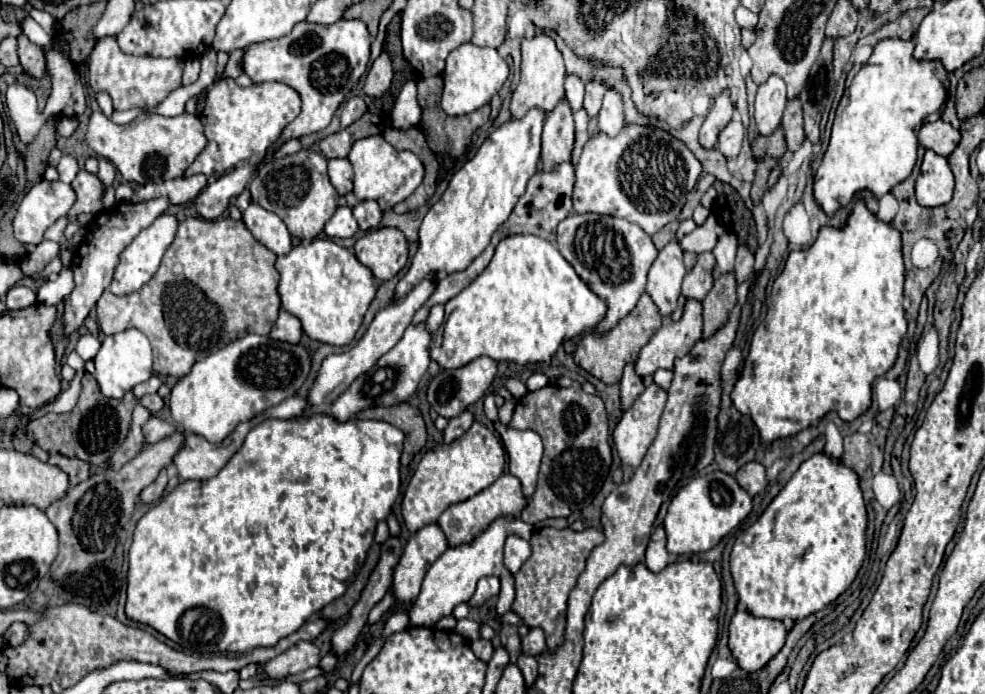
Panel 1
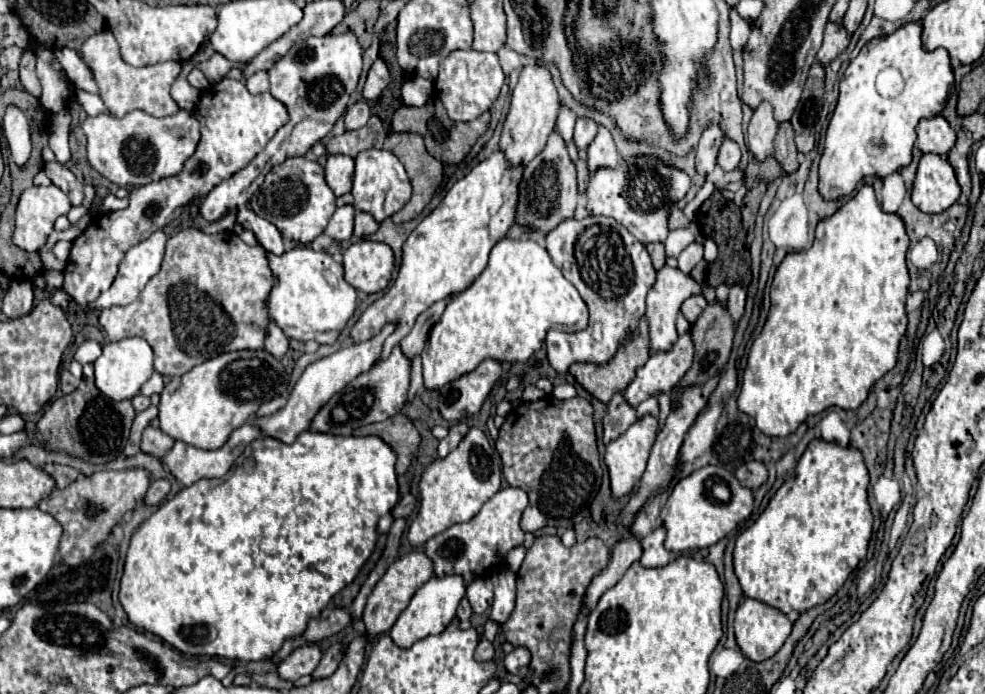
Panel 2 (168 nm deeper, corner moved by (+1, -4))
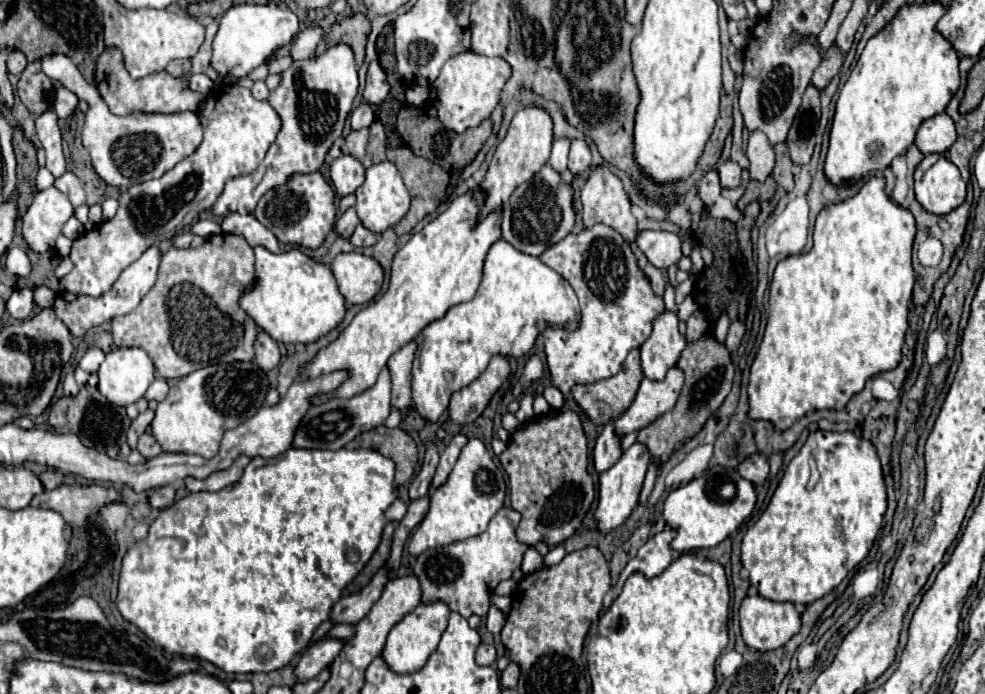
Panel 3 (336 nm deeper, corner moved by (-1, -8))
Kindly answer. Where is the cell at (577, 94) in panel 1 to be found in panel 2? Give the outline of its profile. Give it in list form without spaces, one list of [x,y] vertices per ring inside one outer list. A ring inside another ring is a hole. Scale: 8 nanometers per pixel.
[[[561,106],[561,112],[559,112],[559,118],[557,118],[557,132],[561,134],[565,146],[571,144],[571,138],[573,138],[573,126],[575,126],[575,114]]]

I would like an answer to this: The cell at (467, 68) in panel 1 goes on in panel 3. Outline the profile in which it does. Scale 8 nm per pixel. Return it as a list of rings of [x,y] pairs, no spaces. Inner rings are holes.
[[[463,52],[449,58],[431,86],[431,102],[437,108],[439,120],[455,132],[465,132],[467,128],[481,124],[497,106],[499,94],[509,76],[511,66],[503,58],[489,58],[475,52]]]

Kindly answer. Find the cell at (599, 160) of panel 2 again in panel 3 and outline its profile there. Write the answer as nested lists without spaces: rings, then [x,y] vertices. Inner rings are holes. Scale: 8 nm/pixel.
[[[601,164],[601,166],[591,168],[591,174],[581,190],[581,202],[583,202],[583,222],[587,228],[597,222],[603,222],[607,226],[613,226],[617,232],[621,232],[621,236],[625,236],[625,240],[633,242],[633,236],[637,234],[637,220],[631,214],[631,204],[623,190],[621,178],[617,174],[613,174],[609,166]]]

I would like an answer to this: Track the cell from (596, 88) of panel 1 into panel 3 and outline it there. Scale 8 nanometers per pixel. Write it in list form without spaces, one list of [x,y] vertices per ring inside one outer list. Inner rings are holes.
[[[575,138],[571,142],[571,152],[569,152],[569,170],[573,176],[585,172],[591,166],[591,150],[589,144],[583,138]]]

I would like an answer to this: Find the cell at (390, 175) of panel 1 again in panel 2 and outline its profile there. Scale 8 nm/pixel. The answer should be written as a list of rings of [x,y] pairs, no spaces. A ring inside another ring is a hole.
[[[365,150],[355,158],[355,176],[353,176],[353,196],[355,210],[369,212],[377,222],[391,218],[397,210],[401,210],[411,198],[411,182],[409,176],[399,162],[399,158],[389,150]]]

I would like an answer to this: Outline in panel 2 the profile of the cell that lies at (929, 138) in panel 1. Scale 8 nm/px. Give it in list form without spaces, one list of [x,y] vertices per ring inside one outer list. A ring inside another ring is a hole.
[[[943,116],[921,120],[915,130],[917,130],[917,148],[921,152],[945,156],[955,144],[955,130]]]

